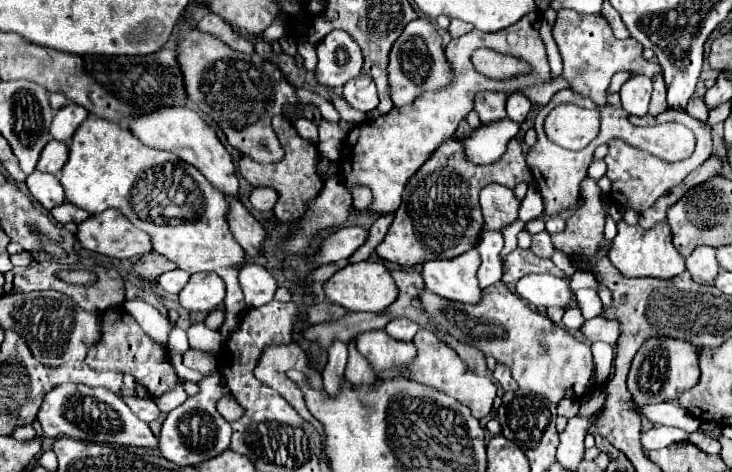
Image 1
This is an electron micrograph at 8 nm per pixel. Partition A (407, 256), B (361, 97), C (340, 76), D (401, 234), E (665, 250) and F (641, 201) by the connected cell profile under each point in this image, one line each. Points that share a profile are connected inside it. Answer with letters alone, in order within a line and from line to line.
A D
B
C
E
F

